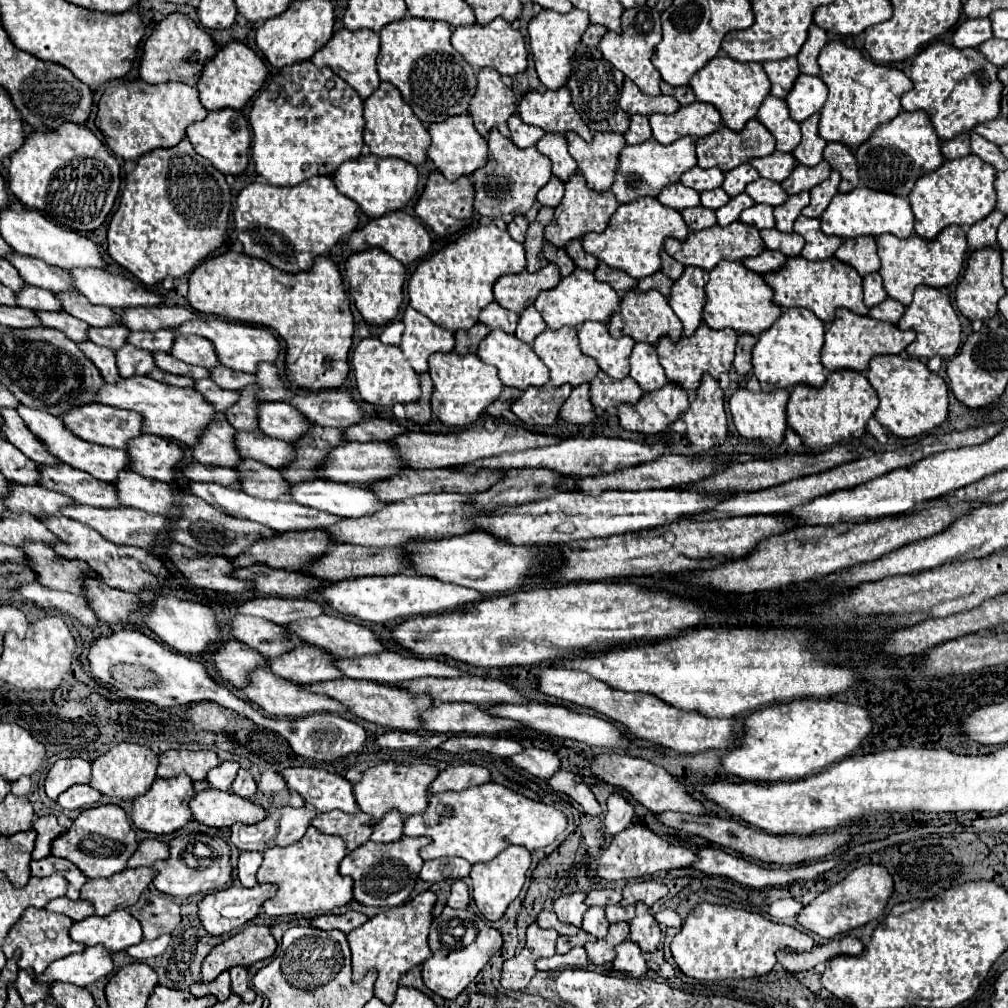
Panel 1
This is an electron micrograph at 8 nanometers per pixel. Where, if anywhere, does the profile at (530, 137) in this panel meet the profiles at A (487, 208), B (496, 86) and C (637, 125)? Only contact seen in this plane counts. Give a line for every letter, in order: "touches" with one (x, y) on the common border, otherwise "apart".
A: touches (518, 146)
B: touches (507, 124)
C: apart

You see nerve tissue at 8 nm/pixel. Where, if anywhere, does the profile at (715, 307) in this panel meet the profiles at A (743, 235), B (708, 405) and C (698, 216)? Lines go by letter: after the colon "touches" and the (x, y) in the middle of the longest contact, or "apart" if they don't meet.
A: touches (723, 261)
B: apart
C: apart

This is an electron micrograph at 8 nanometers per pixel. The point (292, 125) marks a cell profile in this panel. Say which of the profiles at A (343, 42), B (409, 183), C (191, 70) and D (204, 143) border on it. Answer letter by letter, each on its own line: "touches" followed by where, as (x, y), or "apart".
A: touches (338, 76)
B: touches (347, 161)
C: apart
D: touches (251, 140)

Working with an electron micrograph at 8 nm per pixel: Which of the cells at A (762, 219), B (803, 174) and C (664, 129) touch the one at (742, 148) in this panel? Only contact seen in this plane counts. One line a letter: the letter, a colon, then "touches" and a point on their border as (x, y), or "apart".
A: apart
B: apart
C: touches (710, 133)

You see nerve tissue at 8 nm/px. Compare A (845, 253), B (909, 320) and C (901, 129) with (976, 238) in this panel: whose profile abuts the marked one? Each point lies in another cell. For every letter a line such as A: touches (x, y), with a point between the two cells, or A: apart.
A: apart
B: apart
C: apart

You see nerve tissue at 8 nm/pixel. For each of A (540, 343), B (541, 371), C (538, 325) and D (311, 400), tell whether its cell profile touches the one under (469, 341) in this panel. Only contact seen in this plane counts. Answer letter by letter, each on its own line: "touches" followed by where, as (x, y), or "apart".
A: apart
B: touches (481, 340)
C: apart
D: apart

